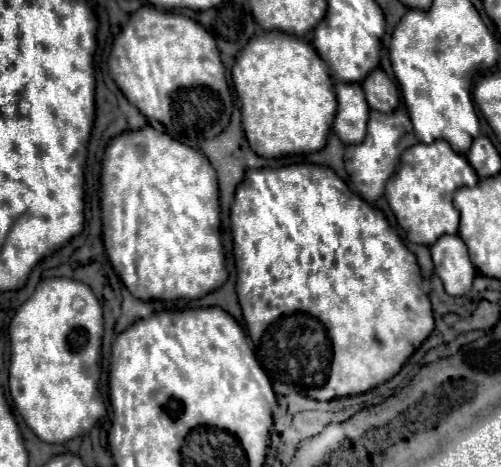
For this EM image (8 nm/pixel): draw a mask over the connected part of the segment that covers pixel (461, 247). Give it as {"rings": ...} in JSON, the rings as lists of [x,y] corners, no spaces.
{"rings":[[[444,235],[432,247],[434,271],[442,279],[448,295],[466,295],[476,277],[476,269],[468,259],[468,249],[458,235]]]}

